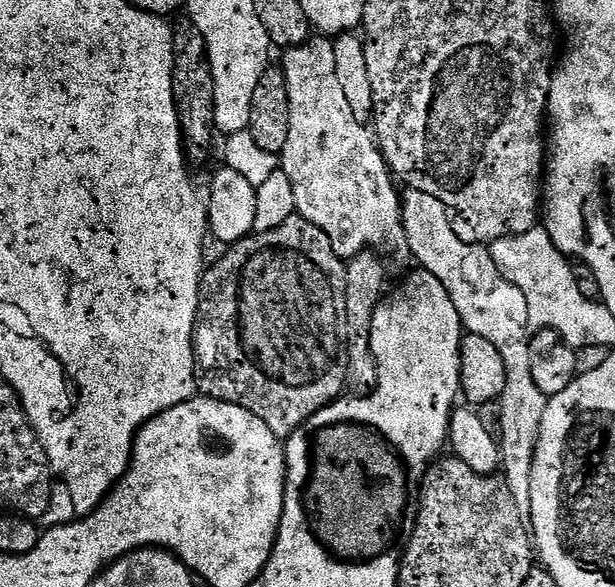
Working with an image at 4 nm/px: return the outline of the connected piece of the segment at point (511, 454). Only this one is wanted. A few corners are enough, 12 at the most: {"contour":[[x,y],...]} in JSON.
{"contour":[[403,191],[409,253],[504,358],[501,471],[520,506],[548,397],[528,302],[440,198]]}

